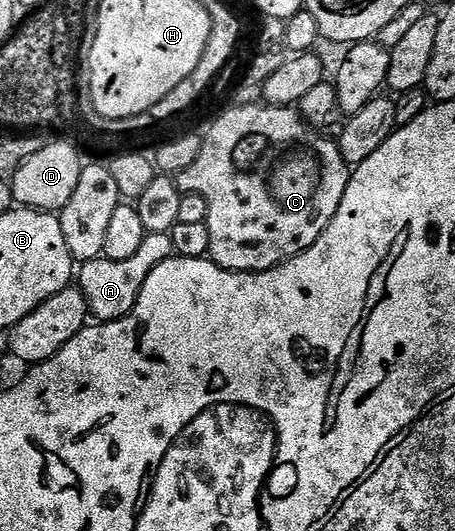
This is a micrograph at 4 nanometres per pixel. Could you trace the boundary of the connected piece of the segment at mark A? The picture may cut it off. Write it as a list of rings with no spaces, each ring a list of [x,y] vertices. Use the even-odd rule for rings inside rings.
[[[147,233],[144,243],[136,250],[136,255],[129,259],[113,261],[101,256],[91,261],[81,262],[76,273],[76,287],[84,295],[90,308],[90,317],[95,322],[115,321],[132,311],[136,307],[136,299],[140,295],[140,287],[144,287],[144,279],[160,267],[170,257],[175,256],[172,239],[169,233]]]

